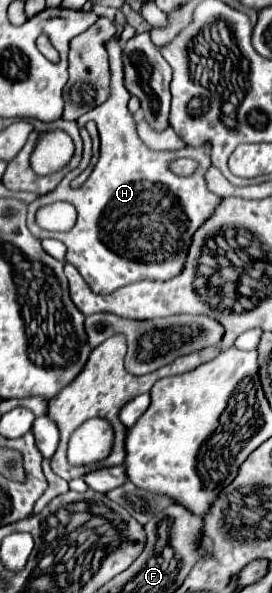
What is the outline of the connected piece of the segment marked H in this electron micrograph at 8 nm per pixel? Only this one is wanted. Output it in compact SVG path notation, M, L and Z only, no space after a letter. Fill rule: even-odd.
M119 36L107 42L111 66L111 96L85 116L97 124L101 138L101 156L89 180L73 190L63 180L53 192L39 196L29 204L27 228L39 240L55 238L67 246L65 262L73 264L95 294L109 294L125 284L139 280L171 280L181 274L191 238L207 218L217 210L221 196L207 188L205 172L211 166L211 146L185 146L181 150L151 150L137 136L137 124L127 110L131 94L123 86L121 42ZM175 158L193 158L199 162L197 172L189 178L175 176L167 164ZM65 200L75 206L77 222L71 232L47 232L35 224L35 212L51 202Z

